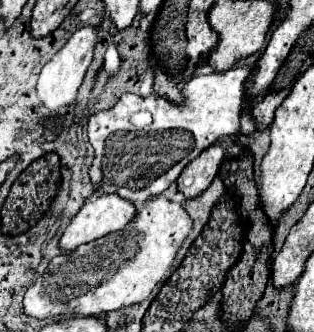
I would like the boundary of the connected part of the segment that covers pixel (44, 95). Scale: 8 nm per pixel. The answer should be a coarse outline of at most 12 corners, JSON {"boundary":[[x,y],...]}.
{"boundary":[[96,27],[78,29],[44,65],[38,99],[50,111],[76,101]]}

